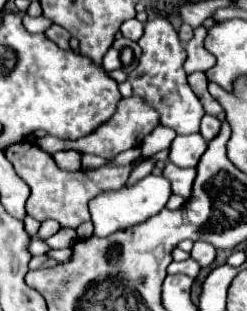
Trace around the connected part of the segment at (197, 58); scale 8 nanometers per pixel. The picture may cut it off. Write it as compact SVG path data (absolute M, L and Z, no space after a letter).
M201 26L201 28L195 28L195 36L187 42L185 50L187 50L187 60L185 60L185 70L187 74L193 74L197 70L201 72L207 72L209 68L213 68L215 64L215 56L211 52L205 50L203 46L203 40L207 36L207 28Z

